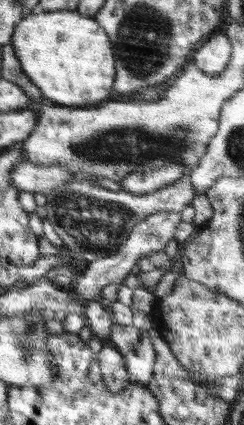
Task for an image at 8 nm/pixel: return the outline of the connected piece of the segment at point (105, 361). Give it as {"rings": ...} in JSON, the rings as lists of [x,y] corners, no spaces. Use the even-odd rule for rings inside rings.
{"rings":[[[105,342],[96,356],[103,382],[114,393],[123,390],[127,385],[131,384],[125,360],[119,353],[117,347]]]}

